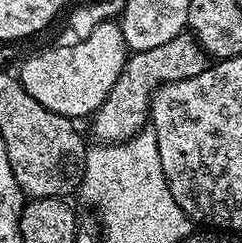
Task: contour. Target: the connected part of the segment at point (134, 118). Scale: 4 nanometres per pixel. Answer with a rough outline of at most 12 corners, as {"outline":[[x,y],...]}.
{"outline":[[189,33],[133,52],[92,116],[99,140],[145,128],[154,92],[208,66]]}

